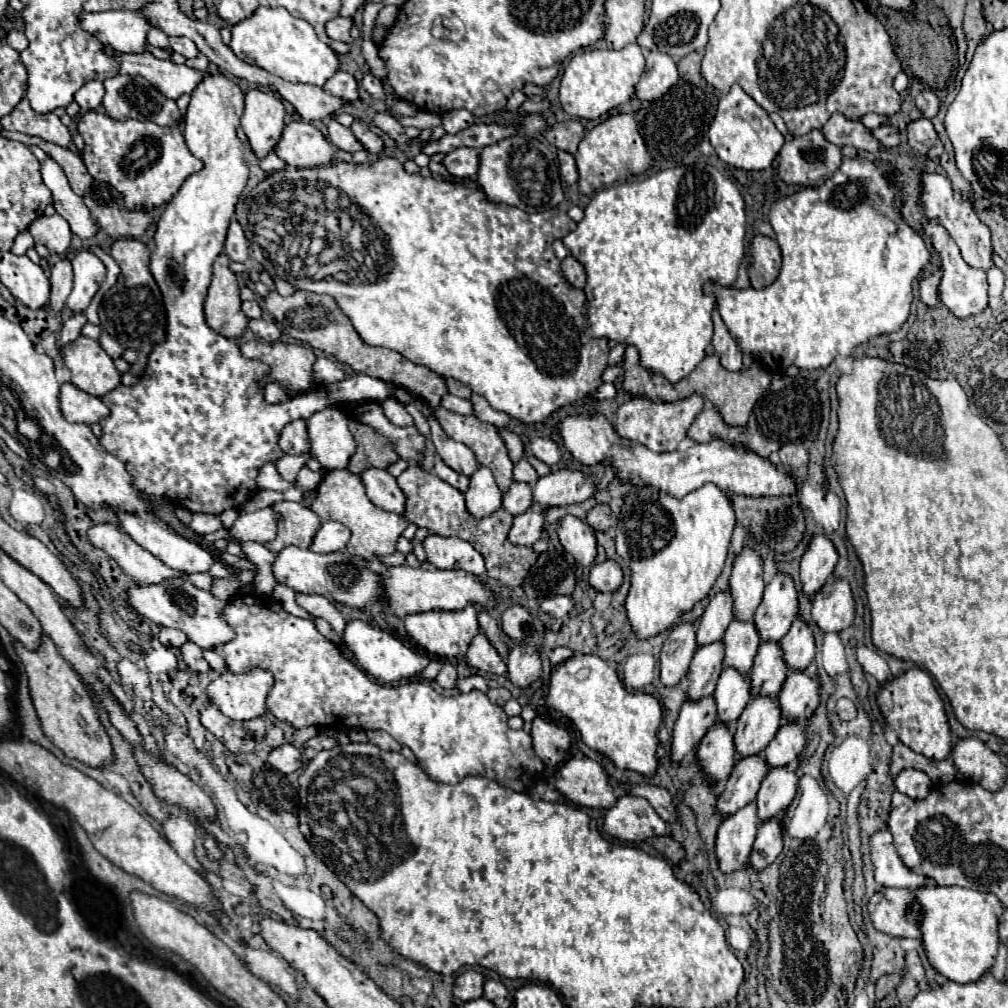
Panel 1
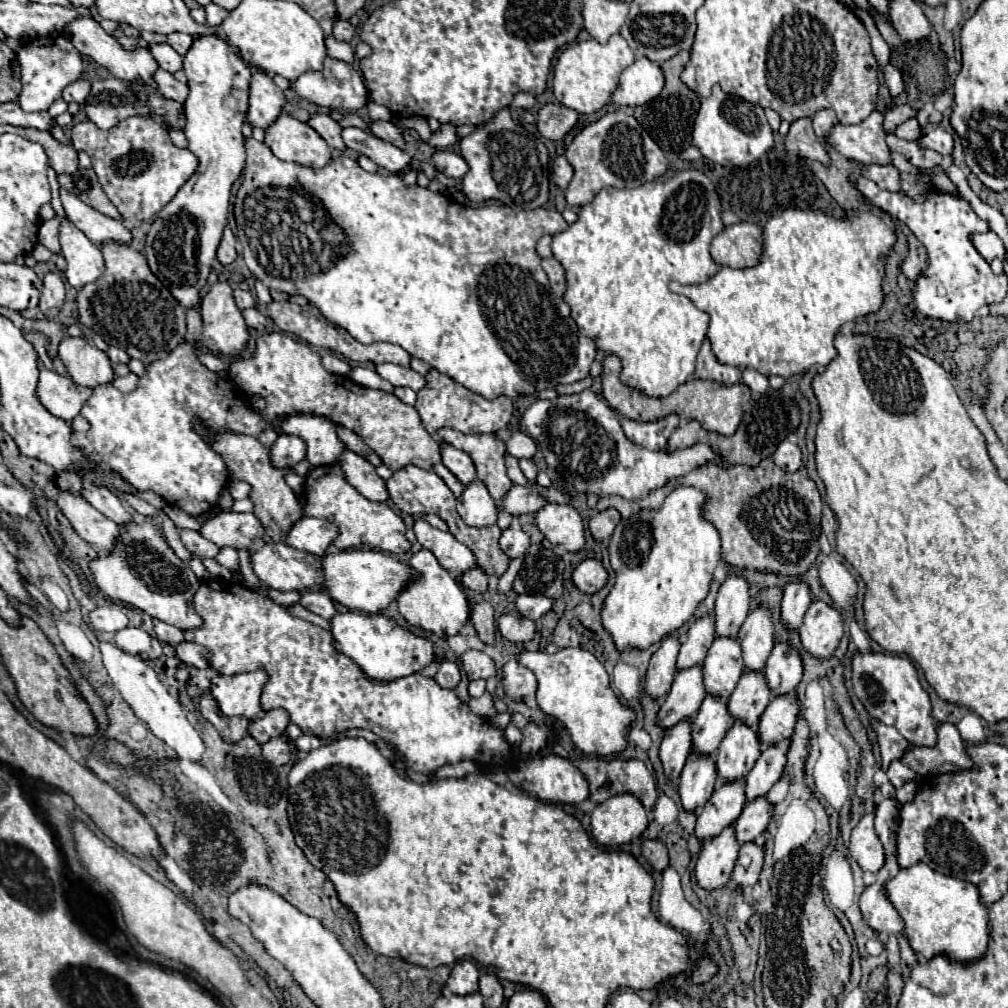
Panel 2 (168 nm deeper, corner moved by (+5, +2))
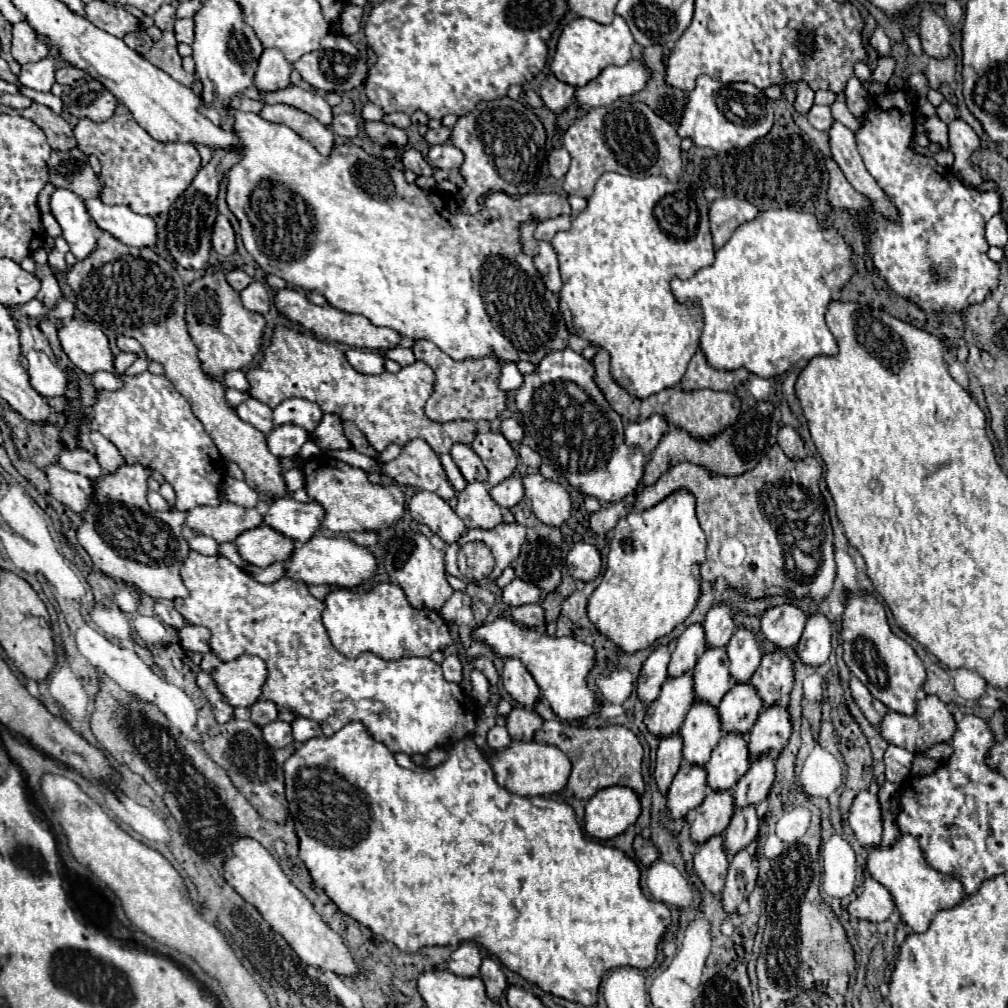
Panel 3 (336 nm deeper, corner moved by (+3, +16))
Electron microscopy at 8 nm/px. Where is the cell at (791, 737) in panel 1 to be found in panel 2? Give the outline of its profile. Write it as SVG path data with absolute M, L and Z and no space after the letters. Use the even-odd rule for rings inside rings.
M766 746L746 776L746 800L752 802L760 796L766 796L768 790L780 780L786 764L786 752L780 746Z

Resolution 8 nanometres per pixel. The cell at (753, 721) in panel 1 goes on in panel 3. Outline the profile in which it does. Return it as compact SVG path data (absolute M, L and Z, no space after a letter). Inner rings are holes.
M726 732L712 752L706 766L708 786L712 790L730 790L750 766L748 740L744 734Z

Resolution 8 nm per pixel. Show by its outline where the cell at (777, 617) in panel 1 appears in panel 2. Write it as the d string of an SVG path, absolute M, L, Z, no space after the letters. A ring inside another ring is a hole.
M764 606L752 610L742 624L736 642L742 648L742 660L744 668L752 672L762 672L766 658L770 656L774 648L774 624L772 624L772 614Z

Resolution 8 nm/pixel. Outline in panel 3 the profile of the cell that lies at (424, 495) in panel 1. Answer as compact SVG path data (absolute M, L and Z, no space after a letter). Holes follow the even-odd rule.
M412 440L412 442L408 442L408 444L402 448L402 454L400 454L396 460L386 462L386 464L382 464L382 462L370 458L370 456L364 456L364 454L352 450L352 448L350 448L350 450L330 450L328 454L330 454L330 456L336 456L336 460L342 460L342 462L354 466L354 468L362 468L364 472L386 474L386 476L392 478L396 484L414 486L414 488L418 488L418 490L428 490L428 492L438 494L440 498L452 498L452 496L456 496L452 484L450 484L448 478L446 478L446 472L444 472L444 468L442 468L442 464L440 464L440 458L432 452L432 448L430 448L424 440Z

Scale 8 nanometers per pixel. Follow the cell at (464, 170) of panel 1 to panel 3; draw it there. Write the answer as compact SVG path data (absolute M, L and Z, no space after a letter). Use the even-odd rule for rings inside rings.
M444 142L444 144L434 144L434 146L430 146L428 160L430 160L436 168L452 170L452 168L460 168L460 164L464 162L464 154L462 154L452 142Z

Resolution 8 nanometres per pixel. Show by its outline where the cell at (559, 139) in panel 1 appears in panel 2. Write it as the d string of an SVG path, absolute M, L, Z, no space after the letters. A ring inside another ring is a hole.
M544 104L538 112L538 130L544 138L562 140L578 120L578 112L562 104Z

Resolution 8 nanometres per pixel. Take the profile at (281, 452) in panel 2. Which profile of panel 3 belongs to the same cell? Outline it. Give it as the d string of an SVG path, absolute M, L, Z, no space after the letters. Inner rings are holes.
M282 424L276 426L268 434L268 450L278 458L294 458L298 456L302 444L308 440L308 432L304 428L294 424Z

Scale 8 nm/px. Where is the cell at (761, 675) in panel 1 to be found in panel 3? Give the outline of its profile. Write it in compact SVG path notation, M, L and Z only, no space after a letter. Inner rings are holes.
M736 682L722 698L718 712L724 732L748 734L760 716L764 702L752 684Z

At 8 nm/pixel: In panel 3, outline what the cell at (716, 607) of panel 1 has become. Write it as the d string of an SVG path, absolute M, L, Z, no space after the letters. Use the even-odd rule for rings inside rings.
M702 624L688 626L682 636L676 640L676 648L672 654L672 660L668 664L668 676L680 676L684 672L690 672L696 664L696 660L706 652L706 634Z

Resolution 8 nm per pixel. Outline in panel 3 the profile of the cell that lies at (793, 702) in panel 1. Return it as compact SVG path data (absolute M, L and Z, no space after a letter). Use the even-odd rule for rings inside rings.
M772 704L764 708L748 734L750 756L758 758L764 752L780 752L790 738L792 722L788 708L780 704Z

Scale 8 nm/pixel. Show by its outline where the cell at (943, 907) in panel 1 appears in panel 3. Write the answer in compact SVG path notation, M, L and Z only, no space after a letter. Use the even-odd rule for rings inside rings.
M902 834L892 848L880 846L880 848L868 850L866 870L874 880L878 880L892 894L902 920L918 934L928 930L936 912L950 910L966 898L966 890L954 874L942 874L926 864L922 850L912 836Z

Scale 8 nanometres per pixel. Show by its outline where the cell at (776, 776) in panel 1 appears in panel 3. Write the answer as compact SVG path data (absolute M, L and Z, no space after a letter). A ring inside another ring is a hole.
M750 804L744 808L736 808L728 828L724 830L728 856L734 856L740 848L746 848L758 836L758 828L760 828L760 818L756 814L756 806Z

